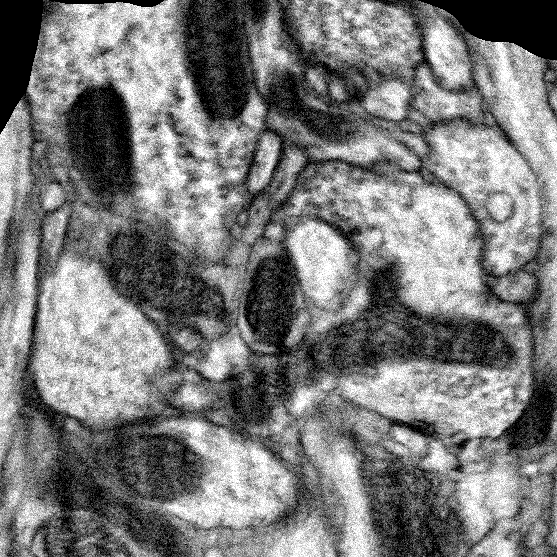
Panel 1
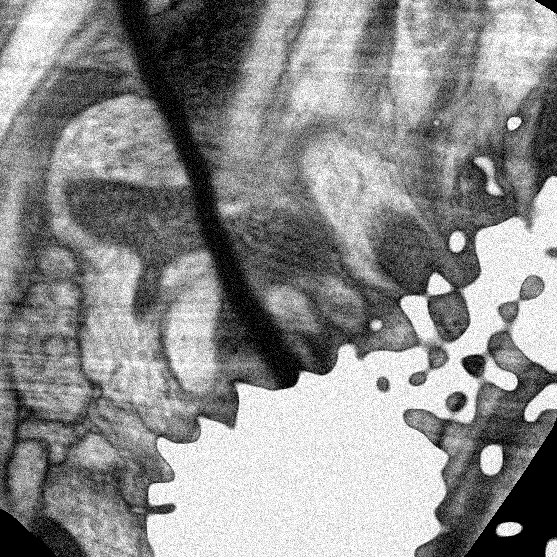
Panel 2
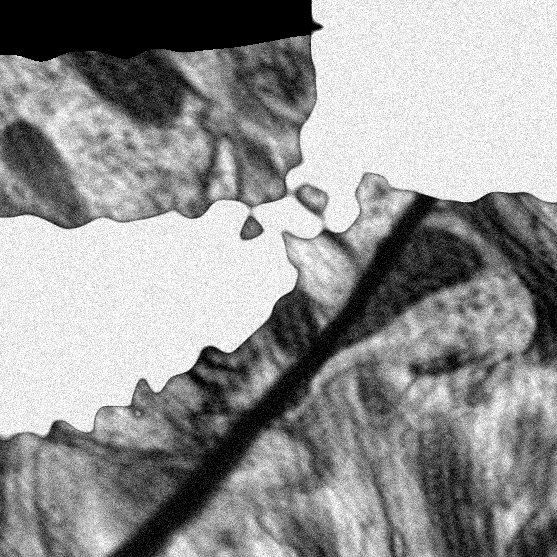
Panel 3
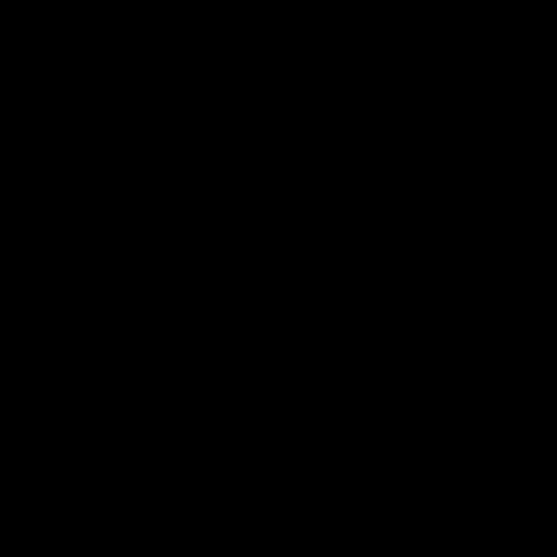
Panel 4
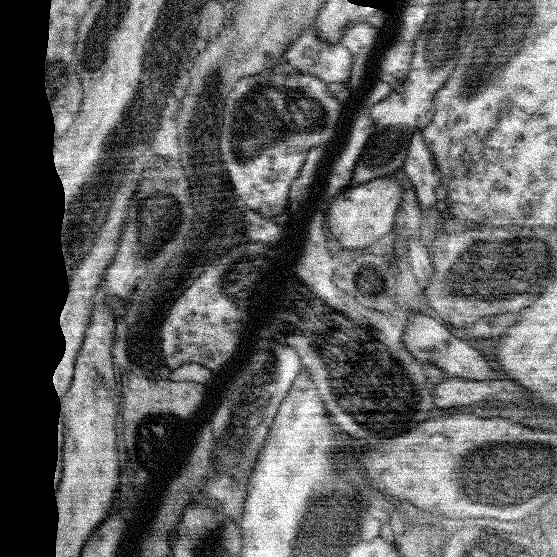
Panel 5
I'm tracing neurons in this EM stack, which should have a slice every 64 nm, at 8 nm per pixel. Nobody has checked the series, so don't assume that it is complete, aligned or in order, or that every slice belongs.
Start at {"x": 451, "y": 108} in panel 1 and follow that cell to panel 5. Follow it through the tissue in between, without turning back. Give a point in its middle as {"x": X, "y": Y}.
{"x": 327, "y": 61}

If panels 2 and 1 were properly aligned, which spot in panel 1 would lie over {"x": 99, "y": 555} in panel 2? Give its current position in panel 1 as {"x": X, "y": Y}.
{"x": 329, "y": 1}

